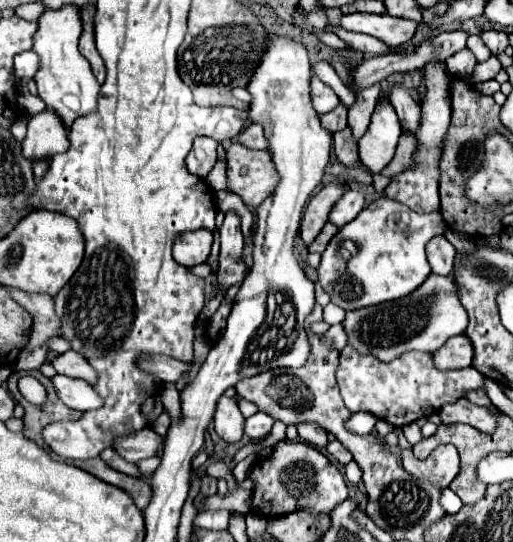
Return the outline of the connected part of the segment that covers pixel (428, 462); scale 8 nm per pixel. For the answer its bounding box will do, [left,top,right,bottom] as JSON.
[402,445,460,490]

